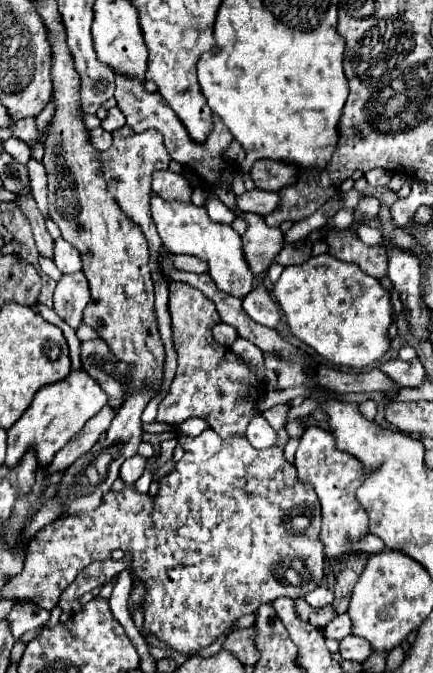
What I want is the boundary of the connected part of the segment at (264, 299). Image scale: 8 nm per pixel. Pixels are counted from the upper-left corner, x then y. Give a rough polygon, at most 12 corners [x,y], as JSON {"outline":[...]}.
{"outline":[[263,285],[243,299],[243,309],[255,323],[275,327],[279,305]]}

